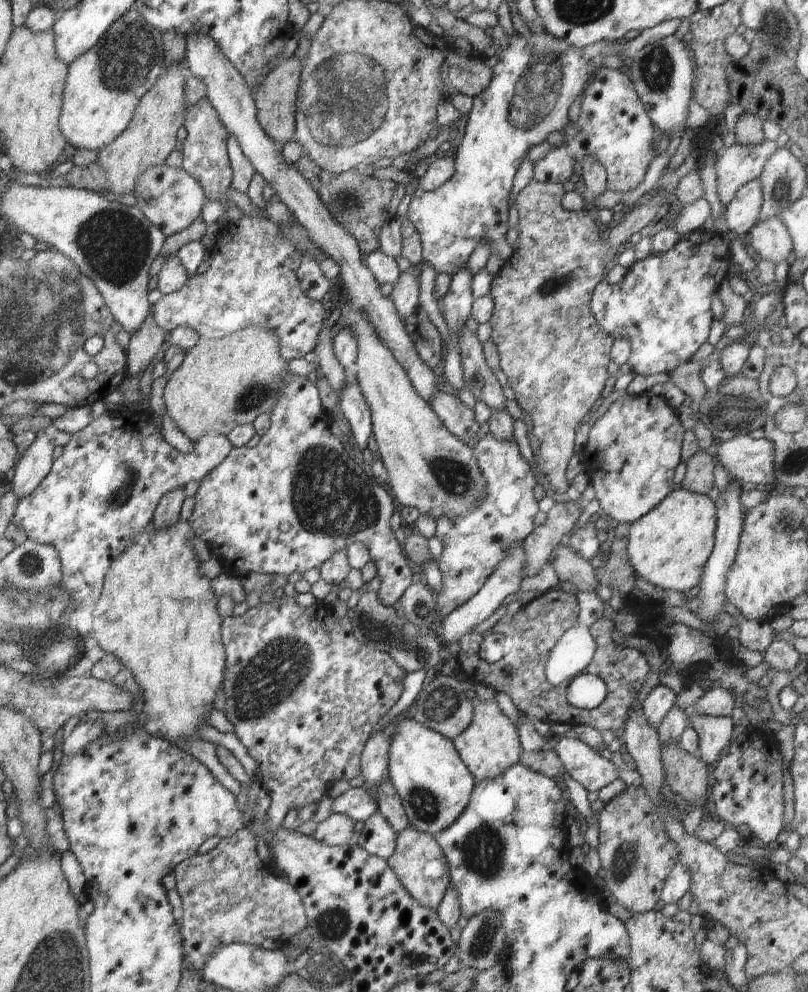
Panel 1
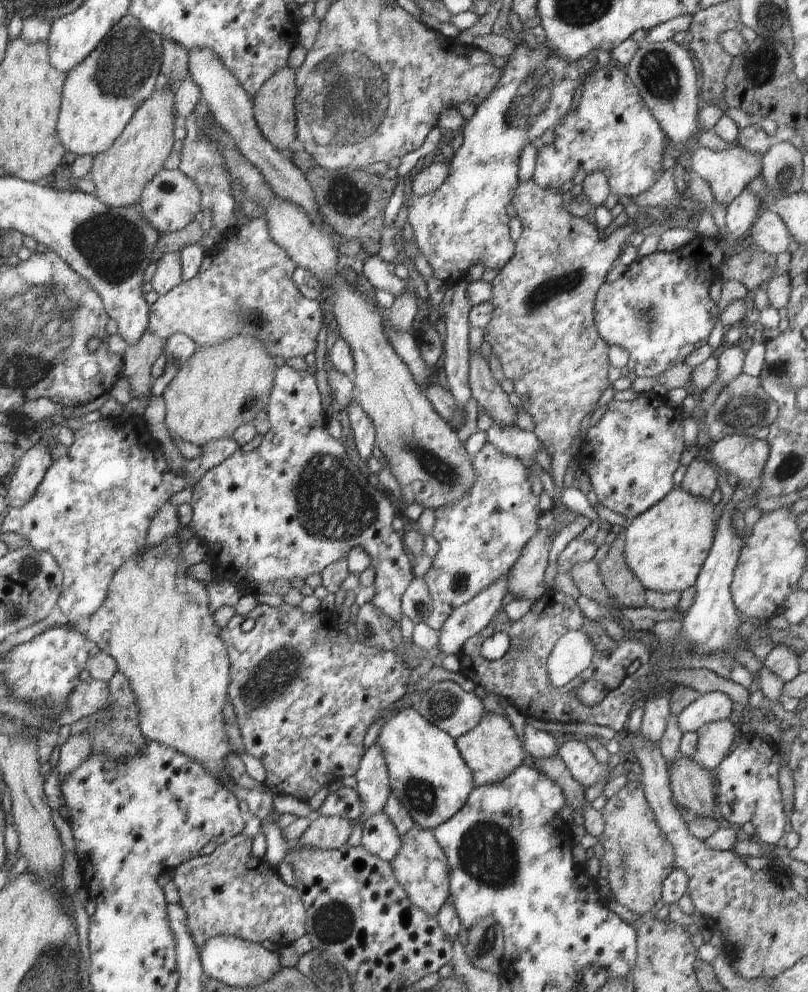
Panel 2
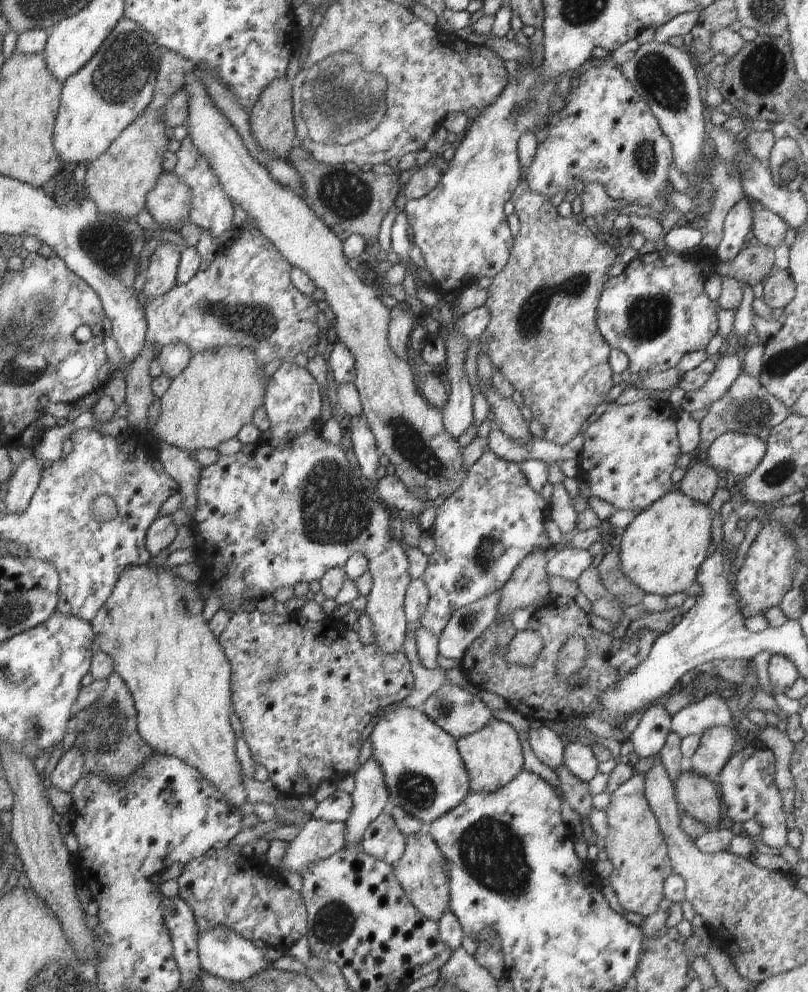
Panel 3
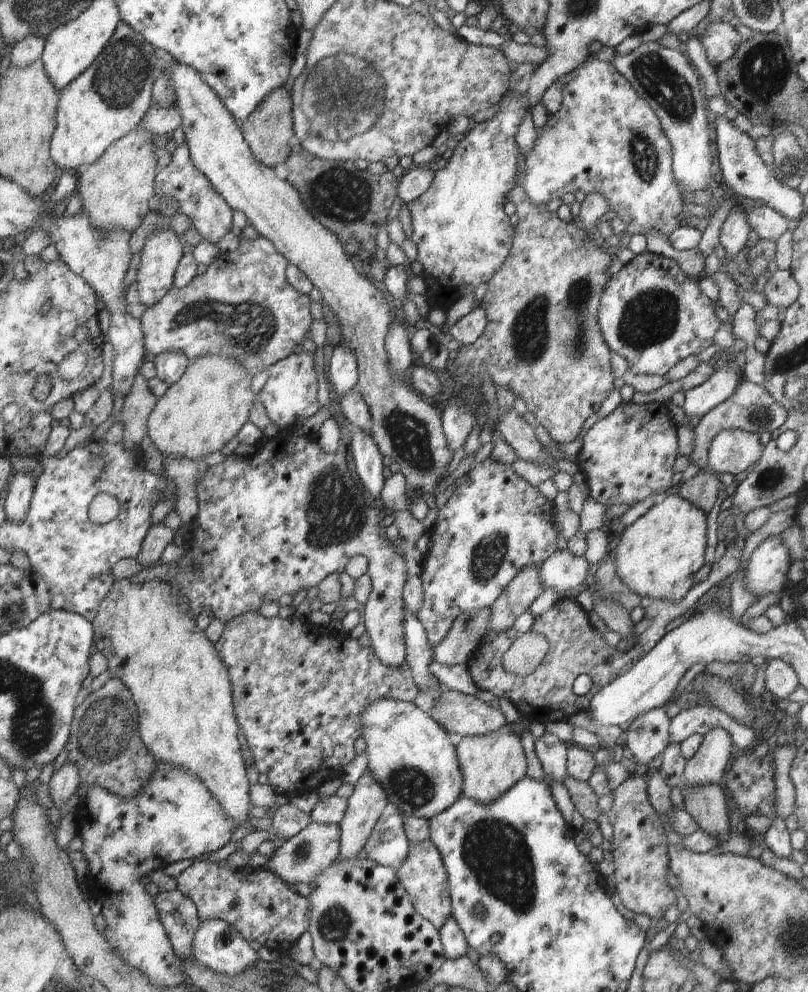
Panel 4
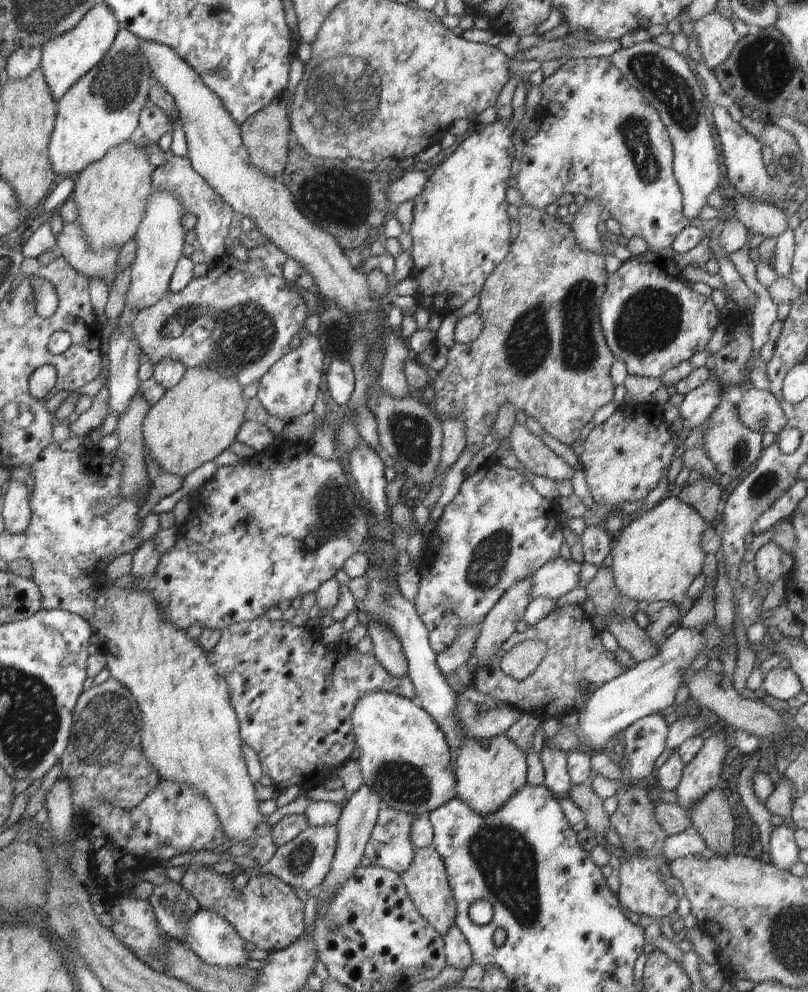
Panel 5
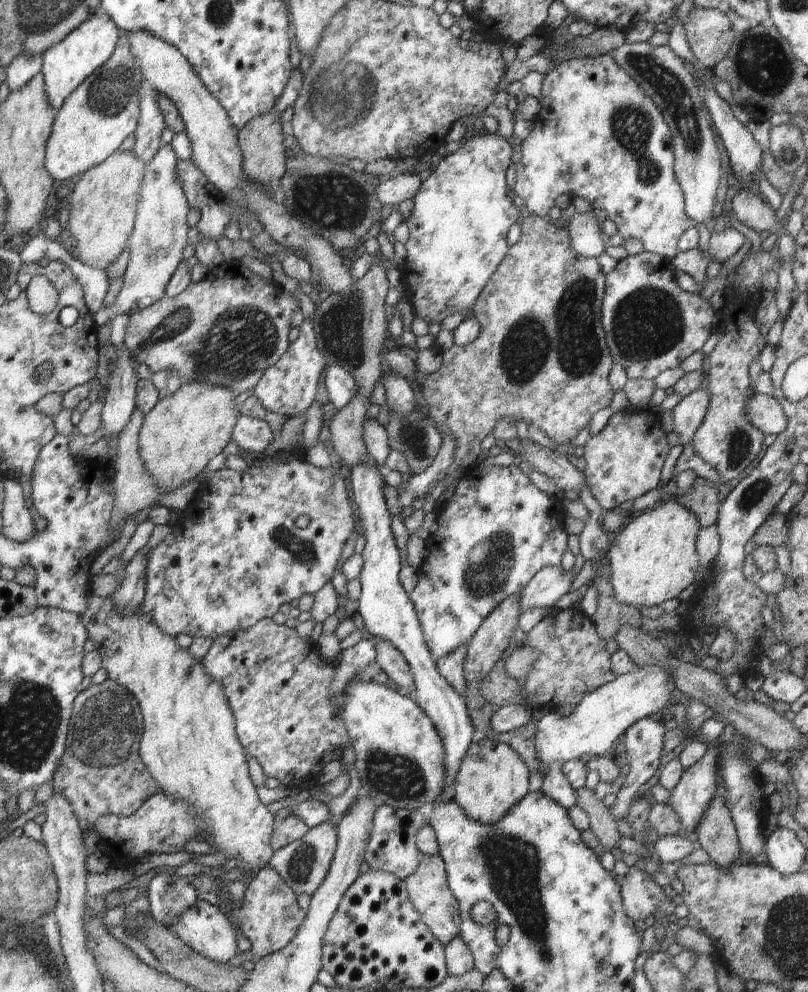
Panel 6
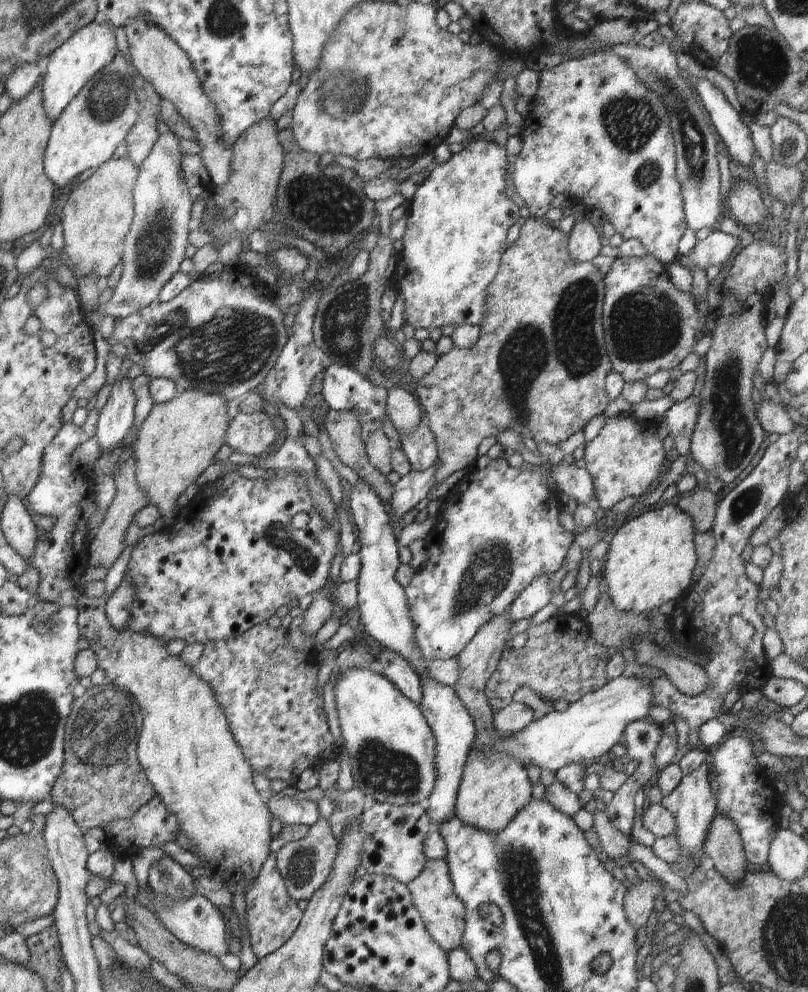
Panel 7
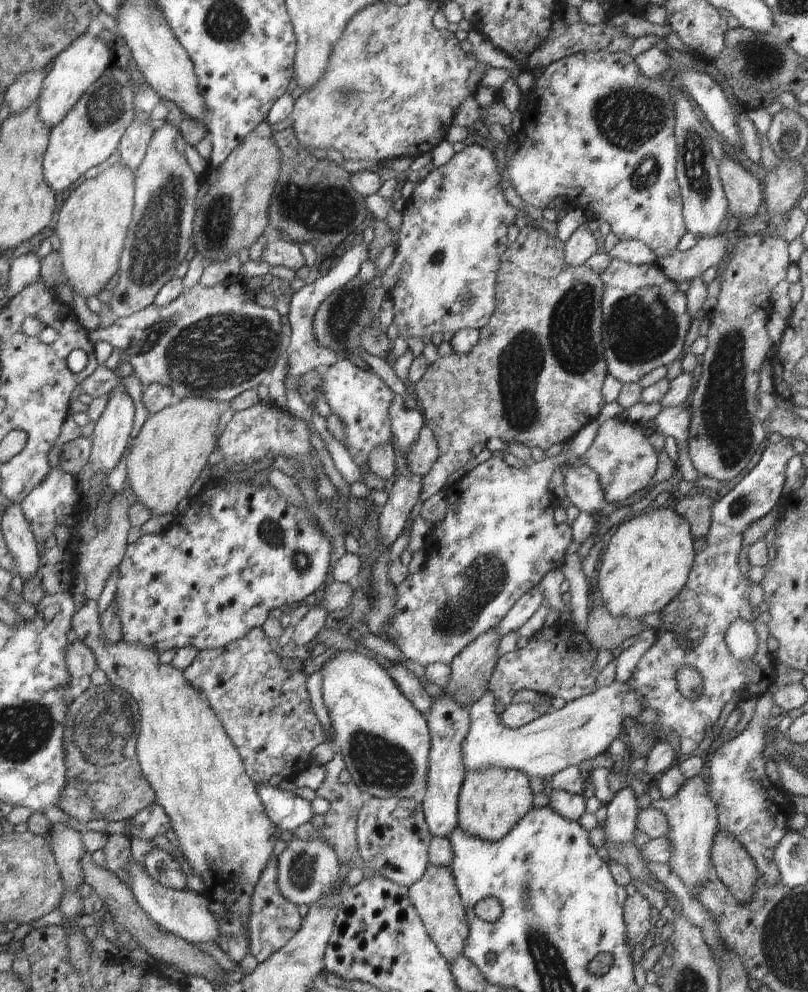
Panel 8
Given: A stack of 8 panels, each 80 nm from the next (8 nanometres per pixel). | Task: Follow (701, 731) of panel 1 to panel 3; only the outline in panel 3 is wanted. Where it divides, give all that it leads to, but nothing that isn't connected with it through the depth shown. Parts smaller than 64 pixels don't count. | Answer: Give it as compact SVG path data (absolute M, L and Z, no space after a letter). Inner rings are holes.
M718 726L706 730L700 736L700 745L692 759L687 761L686 767L698 776L715 781L726 762L733 756L736 730L728 726Z

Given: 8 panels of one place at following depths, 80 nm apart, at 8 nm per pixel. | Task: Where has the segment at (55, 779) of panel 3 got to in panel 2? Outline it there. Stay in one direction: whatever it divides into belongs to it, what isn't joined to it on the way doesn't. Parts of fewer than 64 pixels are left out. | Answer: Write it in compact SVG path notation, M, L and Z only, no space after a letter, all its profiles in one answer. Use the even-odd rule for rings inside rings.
M86 733L70 735L61 746L57 768L60 779L69 775L91 753L93 738Z

